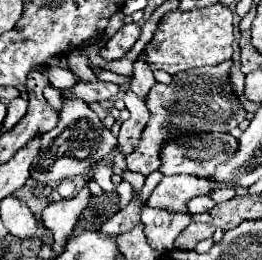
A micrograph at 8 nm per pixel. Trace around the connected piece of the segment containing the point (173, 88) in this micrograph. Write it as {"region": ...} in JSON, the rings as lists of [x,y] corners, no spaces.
{"region":[[[232,60],[222,62],[220,66],[204,66],[200,70],[186,70],[180,72],[180,78],[174,78],[170,84],[154,84],[152,90],[146,96],[146,106],[150,110],[150,120],[140,136],[140,142],[136,146],[136,150],[132,154],[126,156],[128,162],[128,170],[132,172],[140,172],[144,176],[152,174],[154,170],[158,170],[160,166],[160,150],[164,146],[164,142],[168,142],[168,138],[176,138],[180,134],[188,134],[190,130],[194,132],[230,132],[234,128],[238,128],[244,120],[246,120],[246,110],[242,106],[242,102],[238,100],[232,84],[230,84],[230,68],[232,68]]]}

